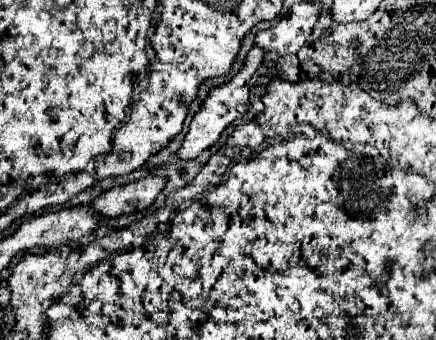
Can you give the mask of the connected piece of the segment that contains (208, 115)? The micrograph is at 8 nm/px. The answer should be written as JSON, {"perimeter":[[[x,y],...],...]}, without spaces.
{"perimeter":[[[252,47],[250,53],[248,53],[248,57],[246,57],[244,67],[236,73],[236,77],[232,81],[228,81],[226,85],[216,87],[216,89],[210,91],[208,99],[202,103],[202,109],[194,115],[194,119],[190,123],[190,131],[188,131],[188,135],[186,135],[184,143],[182,143],[182,149],[178,151],[178,159],[196,159],[202,151],[206,151],[208,147],[212,147],[220,139],[222,131],[230,123],[234,123],[236,119],[242,119],[246,115],[246,111],[248,111],[250,79],[256,73],[256,69],[262,65],[262,57],[264,57],[264,51],[260,47]]]}

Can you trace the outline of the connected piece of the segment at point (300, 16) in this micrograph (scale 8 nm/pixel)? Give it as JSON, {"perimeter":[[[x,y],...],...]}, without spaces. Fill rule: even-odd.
{"perimeter":[[[306,1],[296,3],[286,17],[282,17],[272,29],[260,31],[256,35],[256,45],[260,45],[264,51],[274,51],[280,55],[298,53],[300,47],[310,37],[318,17],[320,17],[320,3]]]}

